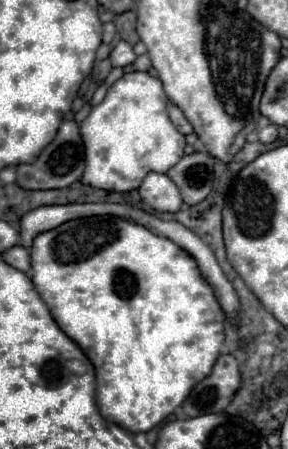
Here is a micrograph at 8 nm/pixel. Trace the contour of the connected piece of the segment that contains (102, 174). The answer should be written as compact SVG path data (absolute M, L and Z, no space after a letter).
M131 71L117 79L105 99L91 109L79 127L85 145L85 173L81 183L95 189L129 193L139 189L149 171L167 173L185 153L185 135L169 121L167 101L161 79L149 73Z

